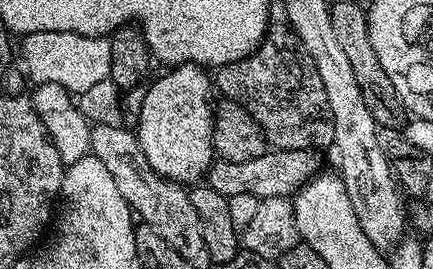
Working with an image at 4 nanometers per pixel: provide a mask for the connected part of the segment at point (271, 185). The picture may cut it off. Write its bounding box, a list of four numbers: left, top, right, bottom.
[206,150,321,198]

